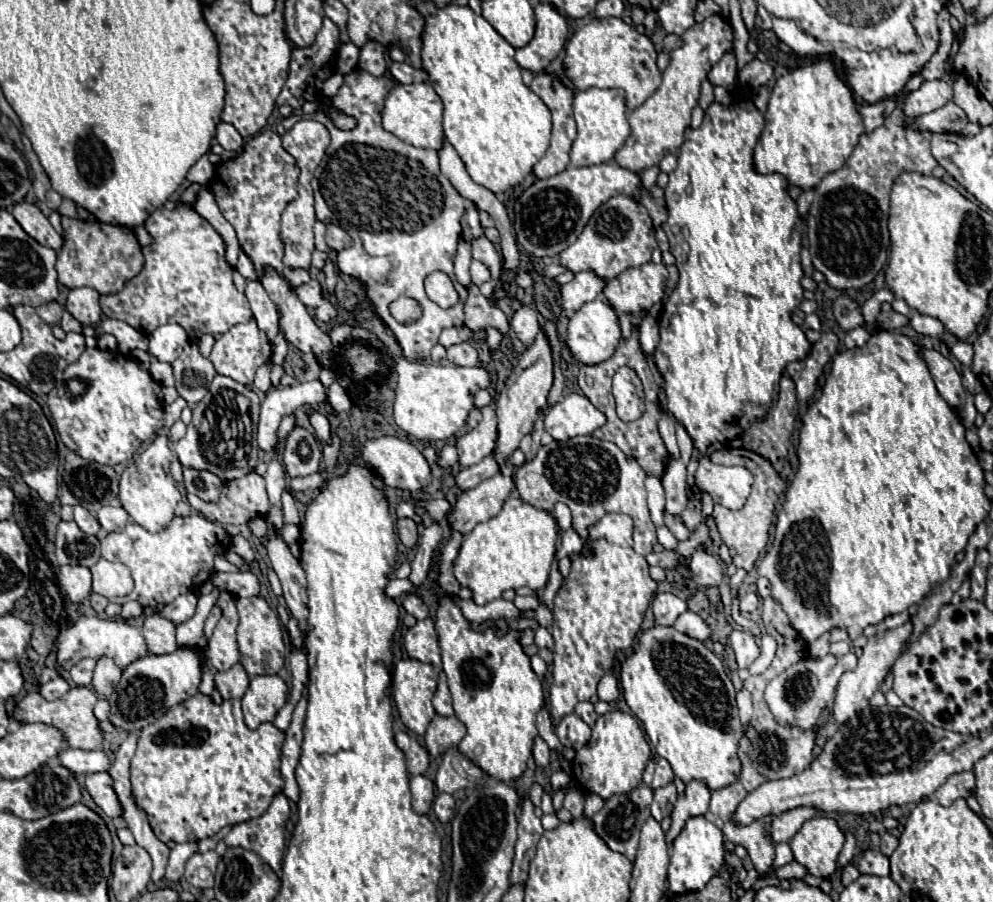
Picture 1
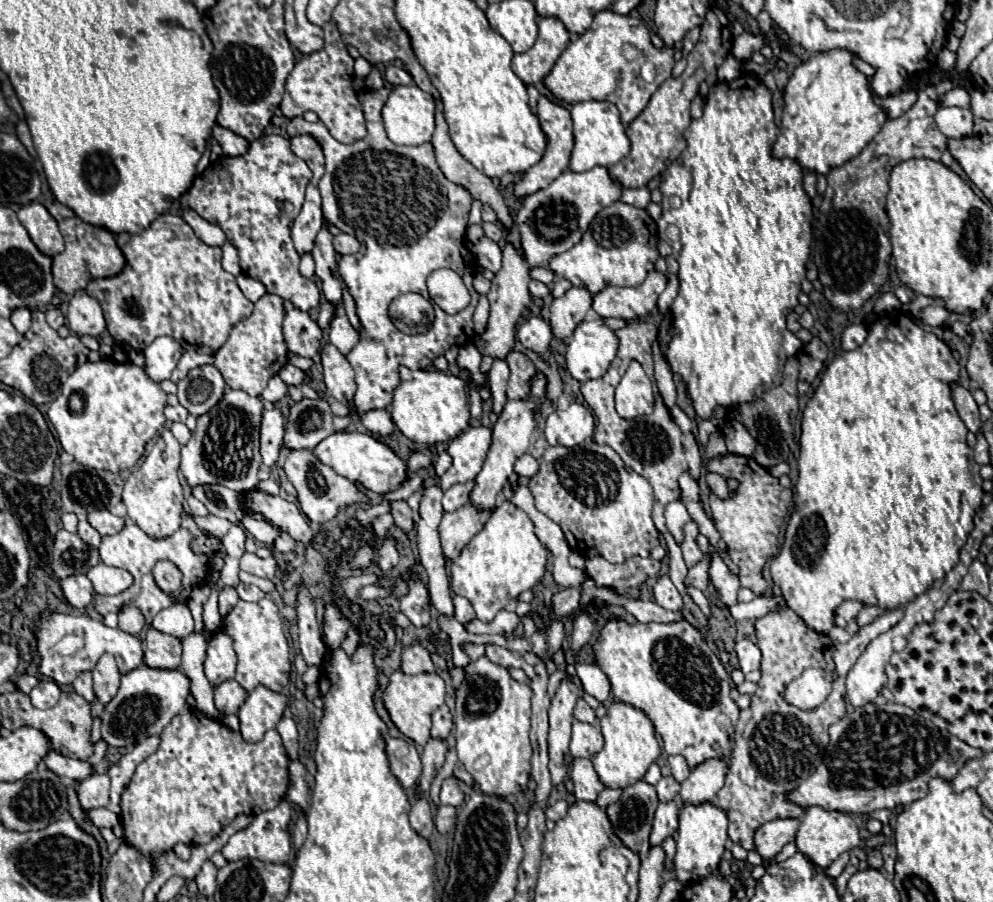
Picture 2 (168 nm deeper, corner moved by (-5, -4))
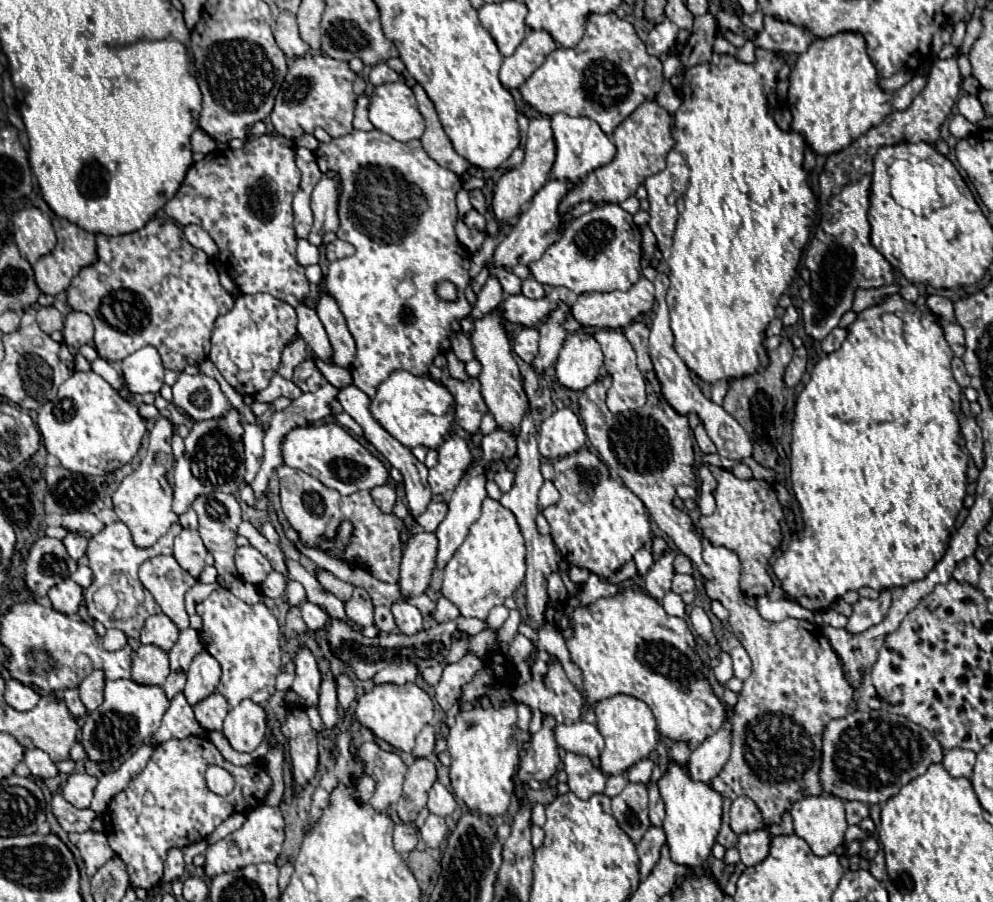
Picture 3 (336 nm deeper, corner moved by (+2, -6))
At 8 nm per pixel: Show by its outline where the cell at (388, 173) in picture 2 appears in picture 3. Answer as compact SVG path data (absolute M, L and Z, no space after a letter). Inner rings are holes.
M353 130L353 132L345 134L345 136L341 136L341 138L335 138L335 140L329 142L329 144L321 144L321 146L315 150L315 156L317 156L317 164L319 164L321 172L335 170L335 172L341 174L341 188L343 188L343 192L341 192L341 208L339 208L341 226L339 226L339 230L337 230L337 238L339 238L339 240L351 242L351 244L355 246L355 250L357 250L351 258L341 258L341 260L335 260L335 262L329 264L329 272L327 272L327 276L325 276L325 290L327 290L329 296L335 298L339 310L343 312L343 316L345 316L345 320L347 320L349 332L351 332L351 336L353 336L353 340L355 340L355 344L357 344L357 356L355 356L353 370L351 370L353 382L355 382L355 386L357 386L359 390L363 390L369 398L373 398L377 386L379 386L385 378L389 378L389 374L391 374L393 370L401 370L401 368L403 368L403 370L407 370L407 372L411 372L411 374L415 374L415 376L427 374L429 366L433 364L433 358L435 358L437 354L447 352L447 350L451 348L449 332L455 332L457 326L459 326L459 320L471 312L471 304L469 304L467 298L465 298L465 288L467 288L467 286L465 286L465 270L467 270L467 284L469 284L469 280L471 280L471 278L469 278L469 254L465 256L465 250L463 250L463 246L459 244L459 240L457 240L457 236L455 236L455 222L457 222L455 194L457 194L457 190L461 188L461 178L459 178L457 174L453 174L451 170L445 170L445 168L441 168L437 162L433 162L433 160L427 156L427 152L423 150L423 146L421 146L419 140L397 142L397 140L393 140L391 136L387 136L387 134L379 132L379 130L373 130L373 132ZM403 278L411 278L411 280L417 284L417 294L415 294L413 298L409 298L409 300L403 300L403 298L397 296L397 292L395 292L397 282L401 282ZM441 280L449 280L449 282L453 282L453 284L457 286L457 300L455 300L455 302L445 302L445 300L441 300L441 298L437 296L435 286L437 286L437 282L441 282Z

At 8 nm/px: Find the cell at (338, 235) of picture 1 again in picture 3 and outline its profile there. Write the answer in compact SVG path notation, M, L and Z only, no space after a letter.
M335 240L335 242L327 244L327 260L329 262L345 258L345 256L351 256L353 252L355 252L355 248L349 242L343 242L343 240Z

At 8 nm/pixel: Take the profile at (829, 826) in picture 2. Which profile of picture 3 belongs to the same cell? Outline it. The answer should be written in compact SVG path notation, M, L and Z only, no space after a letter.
M833 794L807 796L791 806L795 834L801 836L817 856L831 854L847 830L843 800Z

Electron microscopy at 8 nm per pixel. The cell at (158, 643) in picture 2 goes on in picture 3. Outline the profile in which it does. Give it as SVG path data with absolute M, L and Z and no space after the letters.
M141 646L133 656L131 680L143 686L163 686L169 676L167 654L157 646Z

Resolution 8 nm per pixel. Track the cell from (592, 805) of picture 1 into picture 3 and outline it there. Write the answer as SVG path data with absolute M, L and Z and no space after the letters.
M617 774L617 776L609 776L609 782L607 782L607 788L605 788L605 794L607 796L617 796L625 786L627 786L627 778L625 778L625 774Z

